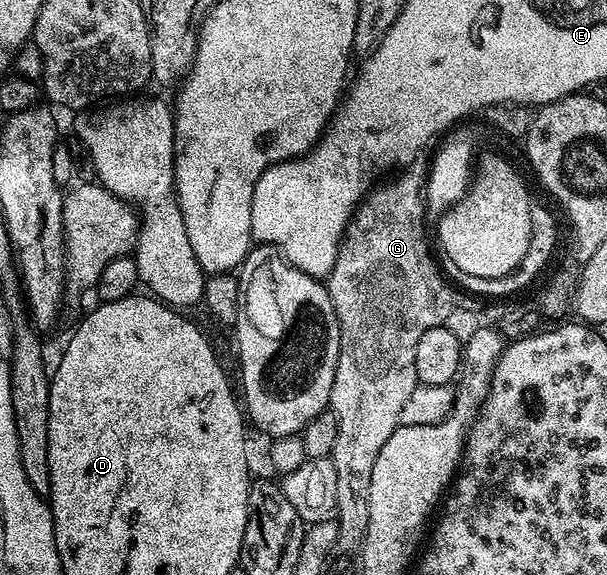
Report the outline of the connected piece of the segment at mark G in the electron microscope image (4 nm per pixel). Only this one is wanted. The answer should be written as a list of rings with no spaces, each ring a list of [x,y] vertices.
[[[418,160],[411,162],[401,173],[394,176],[399,176],[399,178],[391,177],[389,180],[386,180],[391,180],[391,182],[383,181],[377,188],[371,189],[370,193],[358,203],[358,209],[354,211],[354,217],[351,218],[346,226],[346,233],[343,234],[342,243],[338,246],[336,264],[332,268],[329,278],[325,279],[326,290],[330,294],[332,308],[336,312],[336,320],[340,324],[340,356],[336,360],[336,376],[332,380],[329,409],[333,410],[334,415],[338,418],[336,444],[334,445],[332,455],[337,477],[335,502],[336,521],[338,524],[337,549],[339,551],[342,550],[342,554],[346,558],[357,559],[361,555],[362,545],[368,532],[368,484],[372,484],[372,468],[376,464],[376,456],[380,456],[380,448],[384,448],[384,444],[388,441],[388,436],[392,436],[392,432],[396,432],[396,428],[400,424],[400,412],[413,390],[419,385],[419,380],[416,376],[416,344],[420,340],[420,336],[424,336],[424,332],[428,332],[428,328],[446,325],[449,313],[452,312],[456,305],[456,299],[454,299],[455,287],[453,285],[450,287],[446,283],[445,276],[438,271],[438,262],[434,259],[433,252],[430,251],[429,240],[426,239],[426,218],[428,219],[428,211],[424,197],[424,183],[427,179],[427,167],[423,164],[421,166],[420,163],[421,161]]]

